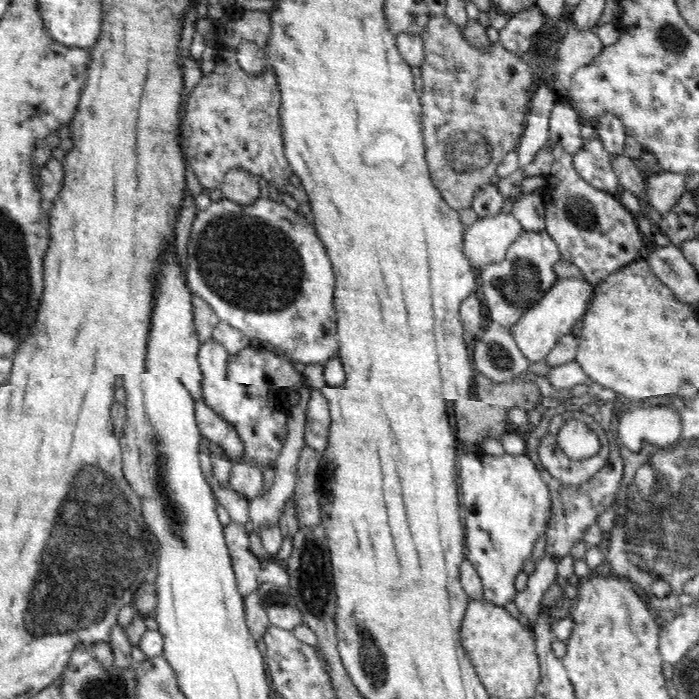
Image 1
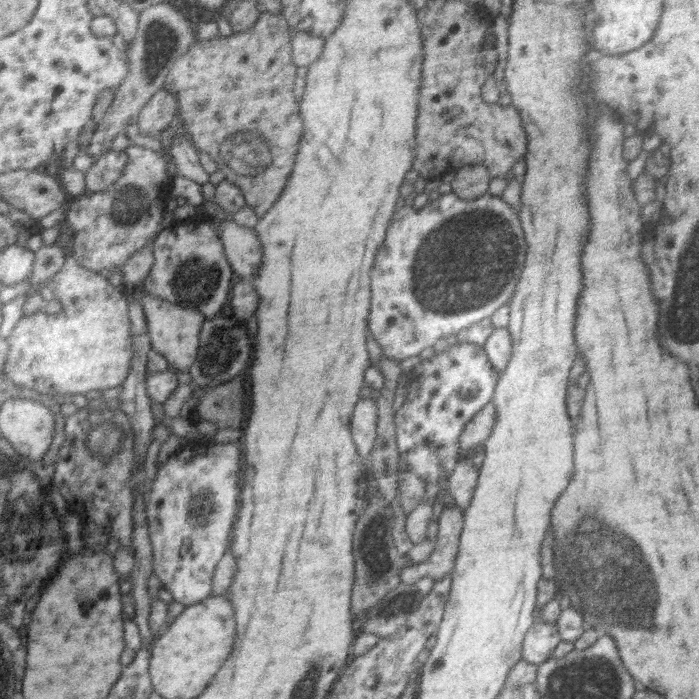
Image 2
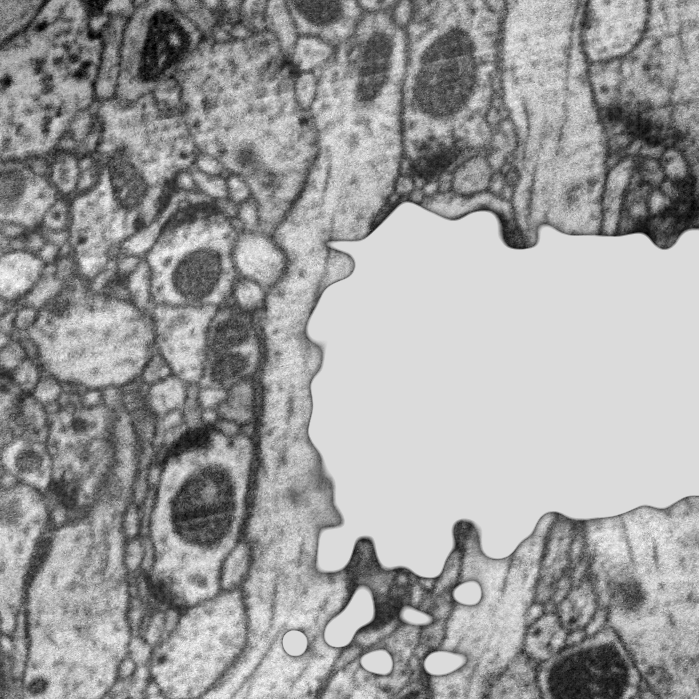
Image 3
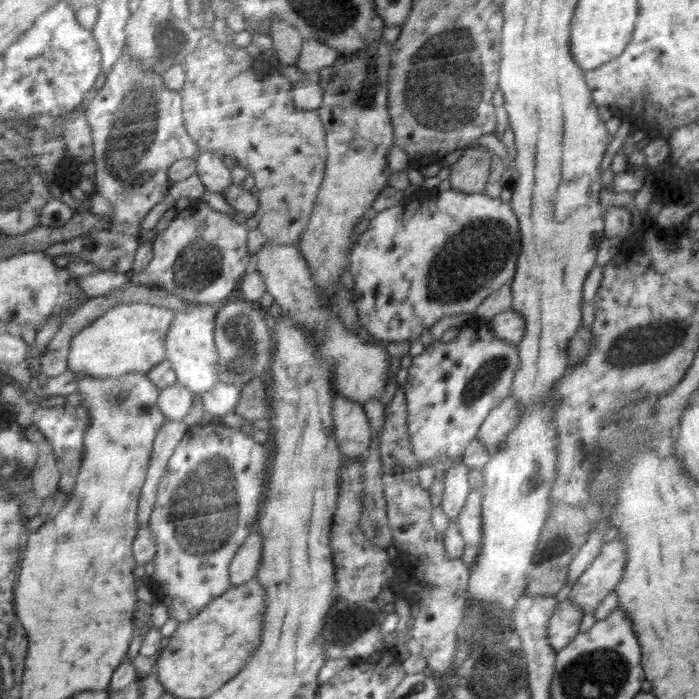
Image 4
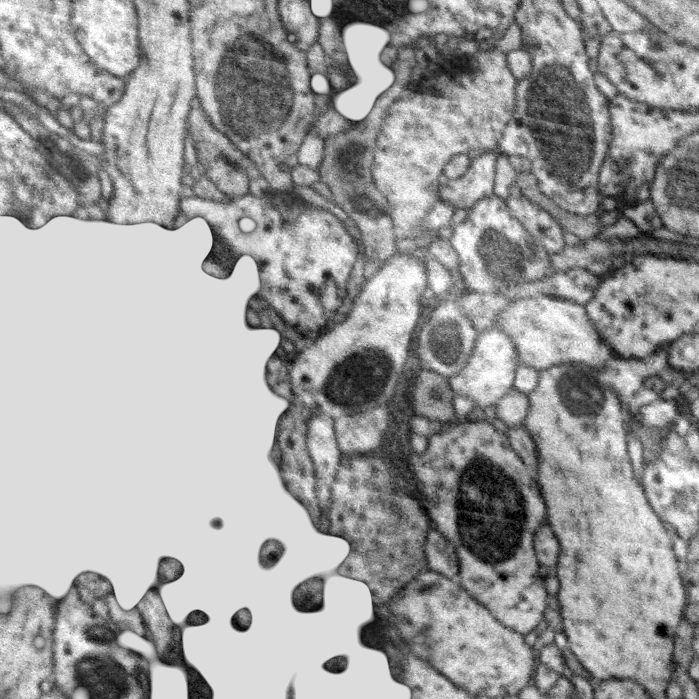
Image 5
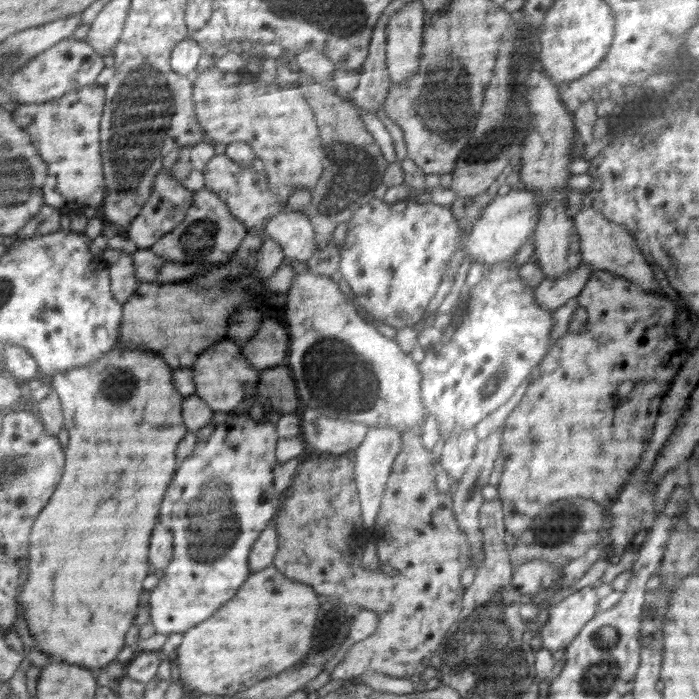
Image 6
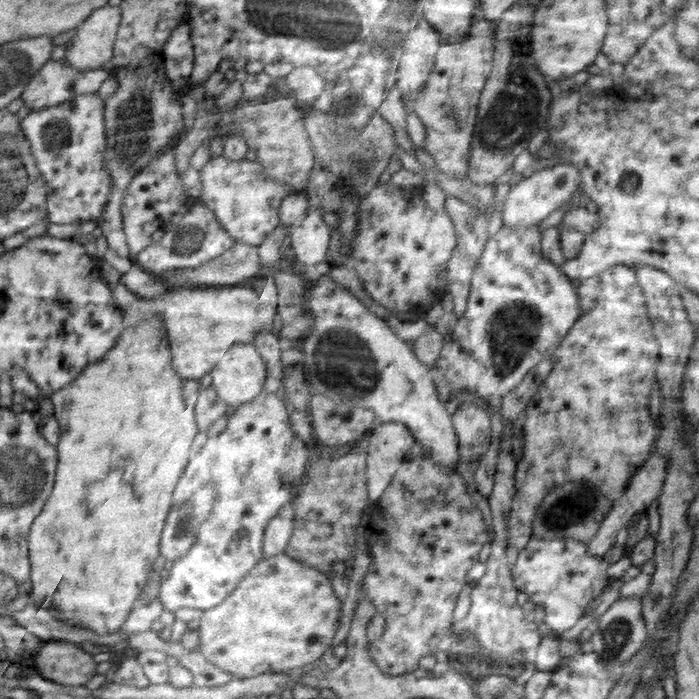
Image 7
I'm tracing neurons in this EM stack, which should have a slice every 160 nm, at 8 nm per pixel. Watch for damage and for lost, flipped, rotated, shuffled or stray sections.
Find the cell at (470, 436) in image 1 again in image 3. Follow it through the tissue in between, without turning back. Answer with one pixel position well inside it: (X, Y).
(239, 407)

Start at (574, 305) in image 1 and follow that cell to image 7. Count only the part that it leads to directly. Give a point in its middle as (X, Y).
(238, 375)

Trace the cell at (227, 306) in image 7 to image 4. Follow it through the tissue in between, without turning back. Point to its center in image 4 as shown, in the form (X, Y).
(131, 338)

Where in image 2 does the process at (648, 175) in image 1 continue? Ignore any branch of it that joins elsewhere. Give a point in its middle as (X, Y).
(32, 191)

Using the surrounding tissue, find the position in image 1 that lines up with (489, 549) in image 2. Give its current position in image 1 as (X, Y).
(197, 549)

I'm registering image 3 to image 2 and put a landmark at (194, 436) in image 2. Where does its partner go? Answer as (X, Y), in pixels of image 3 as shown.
(194, 436)

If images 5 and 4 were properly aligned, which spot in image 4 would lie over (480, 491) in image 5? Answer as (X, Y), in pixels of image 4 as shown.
(218, 491)

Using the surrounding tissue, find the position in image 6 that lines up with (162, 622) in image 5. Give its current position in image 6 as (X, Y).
(536, 622)

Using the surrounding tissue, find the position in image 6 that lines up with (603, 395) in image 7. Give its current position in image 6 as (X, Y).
(597, 405)

